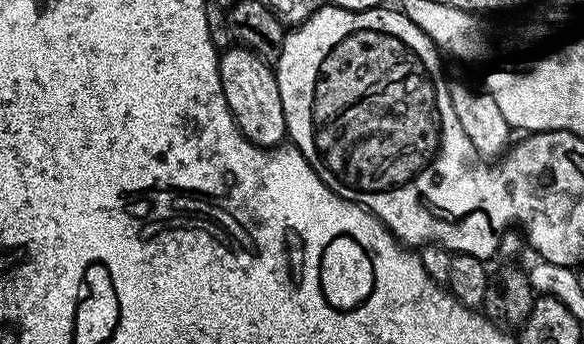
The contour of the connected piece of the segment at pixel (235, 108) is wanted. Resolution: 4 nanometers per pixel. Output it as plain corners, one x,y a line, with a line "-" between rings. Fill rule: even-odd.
240,44
230,45
229,49
220,51
217,67
227,108
232,112
241,135
256,146
268,148
282,145
286,141
287,131
283,116
283,100
279,96
279,84
274,67
264,62
253,50

